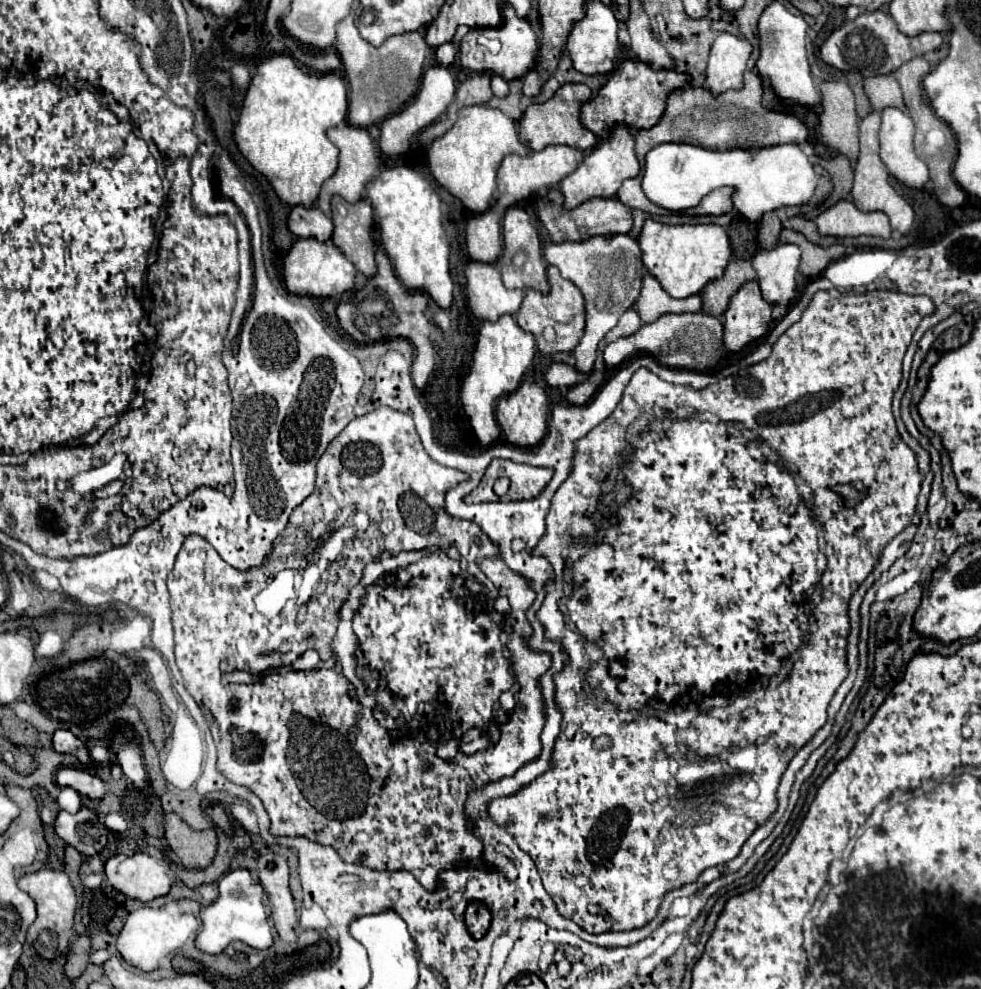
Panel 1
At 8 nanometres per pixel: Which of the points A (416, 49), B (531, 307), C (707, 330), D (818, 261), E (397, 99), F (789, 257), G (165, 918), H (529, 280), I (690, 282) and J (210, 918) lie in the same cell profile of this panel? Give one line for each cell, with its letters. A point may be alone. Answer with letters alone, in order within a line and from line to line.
A E
B
C
D
F
G
H
I
J

